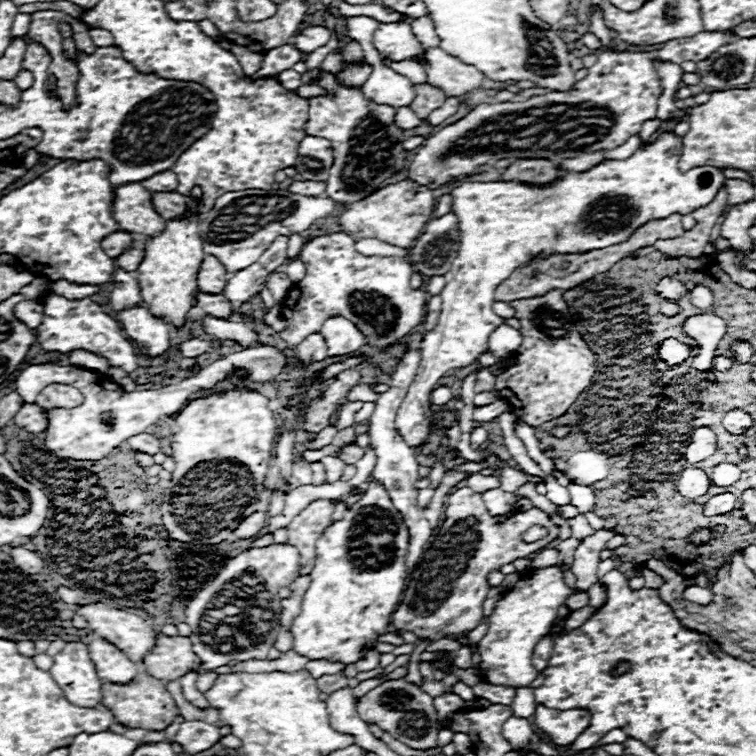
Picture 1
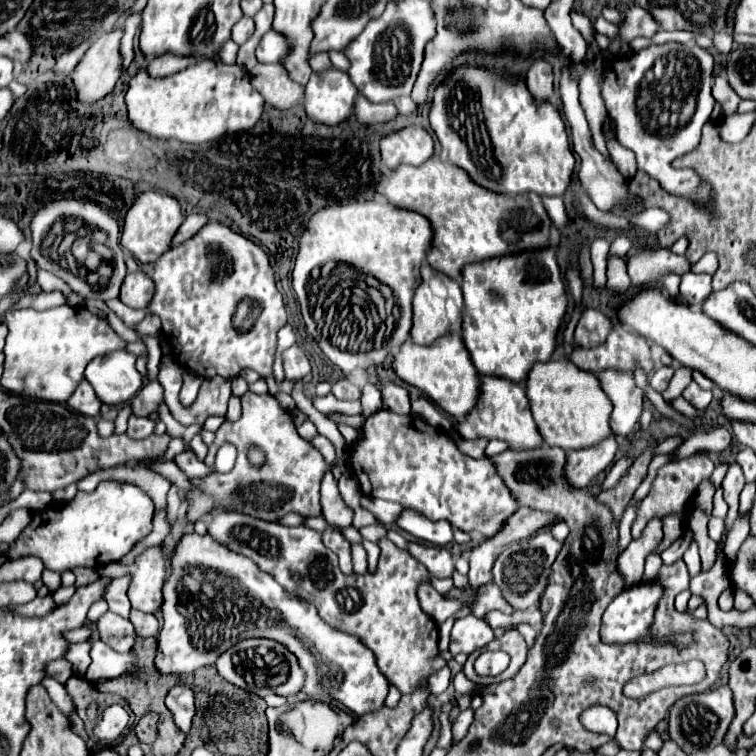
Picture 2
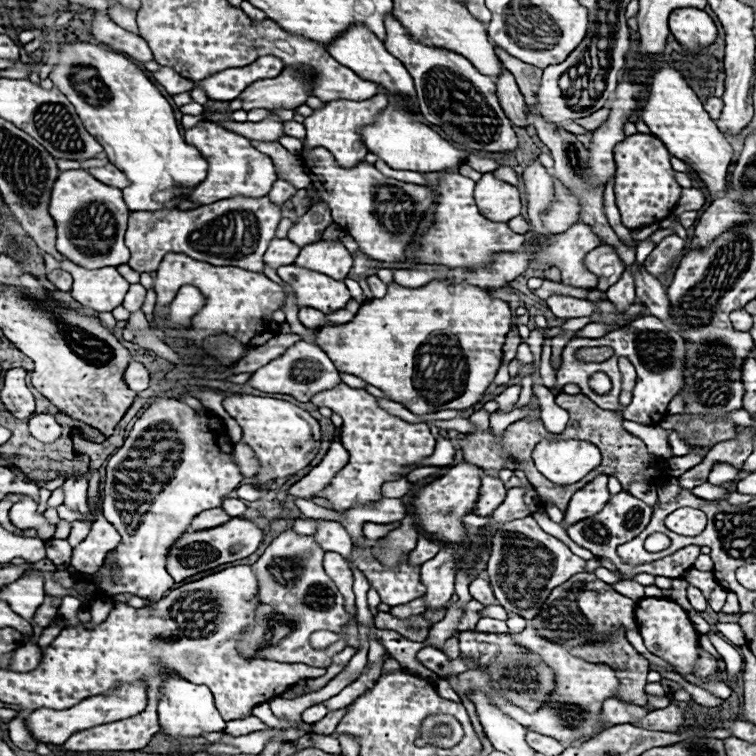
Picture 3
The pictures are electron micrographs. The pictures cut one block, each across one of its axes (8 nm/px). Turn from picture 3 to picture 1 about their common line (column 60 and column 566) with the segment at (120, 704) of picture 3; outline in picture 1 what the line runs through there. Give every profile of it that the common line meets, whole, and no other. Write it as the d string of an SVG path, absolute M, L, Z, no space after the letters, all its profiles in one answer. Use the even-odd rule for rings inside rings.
M542 704L536 706L534 722L540 730L544 730L550 740L558 746L572 744L580 732L586 730L590 724L590 712L588 710L550 710Z

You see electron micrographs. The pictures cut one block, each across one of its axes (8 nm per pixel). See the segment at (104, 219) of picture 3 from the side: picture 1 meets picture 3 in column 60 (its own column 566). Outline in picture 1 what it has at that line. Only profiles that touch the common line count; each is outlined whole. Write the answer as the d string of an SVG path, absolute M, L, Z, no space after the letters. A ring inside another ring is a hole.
M674 130L660 134L660 138L644 148L638 148L626 160L608 160L586 172L566 172L552 184L536 186L536 184L520 184L520 182L464 182L452 190L452 210L458 216L458 228L462 232L458 256L450 268L446 278L446 286L440 292L442 312L438 326L424 334L422 340L422 360L418 366L418 374L410 384L410 390L396 414L396 428L402 434L402 440L410 448L420 448L422 442L430 436L430 426L436 422L432 412L430 394L436 386L436 380L444 376L450 368L470 366L484 352L488 352L490 334L504 324L500 316L492 312L494 290L500 282L504 282L516 268L528 266L536 256L552 256L552 254L576 254L586 250L600 250L620 242L650 220L666 218L670 214L690 214L702 206L708 206L718 190L726 184L726 176L712 166L692 168L690 172L680 172L678 160L682 154L682 138L674 134Z

